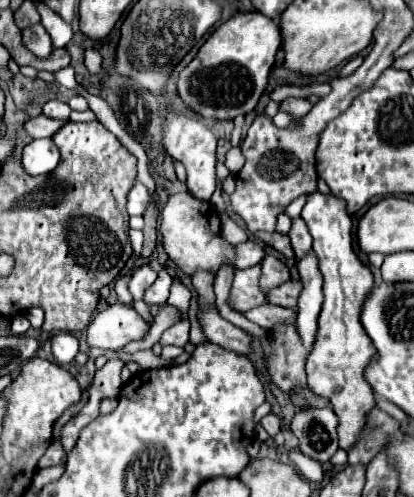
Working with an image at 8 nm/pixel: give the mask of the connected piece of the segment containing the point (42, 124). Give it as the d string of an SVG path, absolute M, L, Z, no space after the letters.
M43 114L25 122L27 134L31 138L51 138L61 126L63 126L63 122L57 122L55 118L45 118Z

